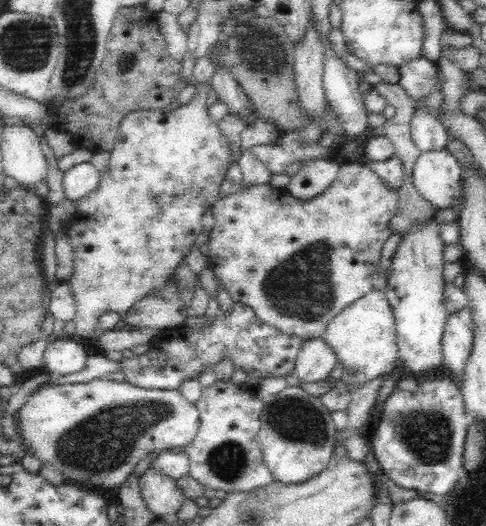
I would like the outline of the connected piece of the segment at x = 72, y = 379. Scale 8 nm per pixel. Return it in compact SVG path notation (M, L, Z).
M90 352L86 365L82 371L78 373L70 373L70 375L50 375L49 379L39 384L34 393L39 392L43 388L49 386L72 385L74 383L88 383L88 381L102 379L109 380L112 373L125 372L120 362L114 362L106 358L104 353Z

